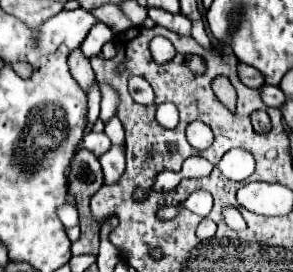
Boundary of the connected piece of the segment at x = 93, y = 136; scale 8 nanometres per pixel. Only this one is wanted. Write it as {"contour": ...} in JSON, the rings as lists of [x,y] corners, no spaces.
{"contour":[[[101,131],[101,133],[89,133],[89,135],[85,135],[85,139],[83,139],[83,147],[89,149],[89,151],[93,151],[93,153],[99,157],[101,153],[105,153],[105,151],[111,147],[111,141],[109,141],[109,137],[105,135],[105,131]]]}

